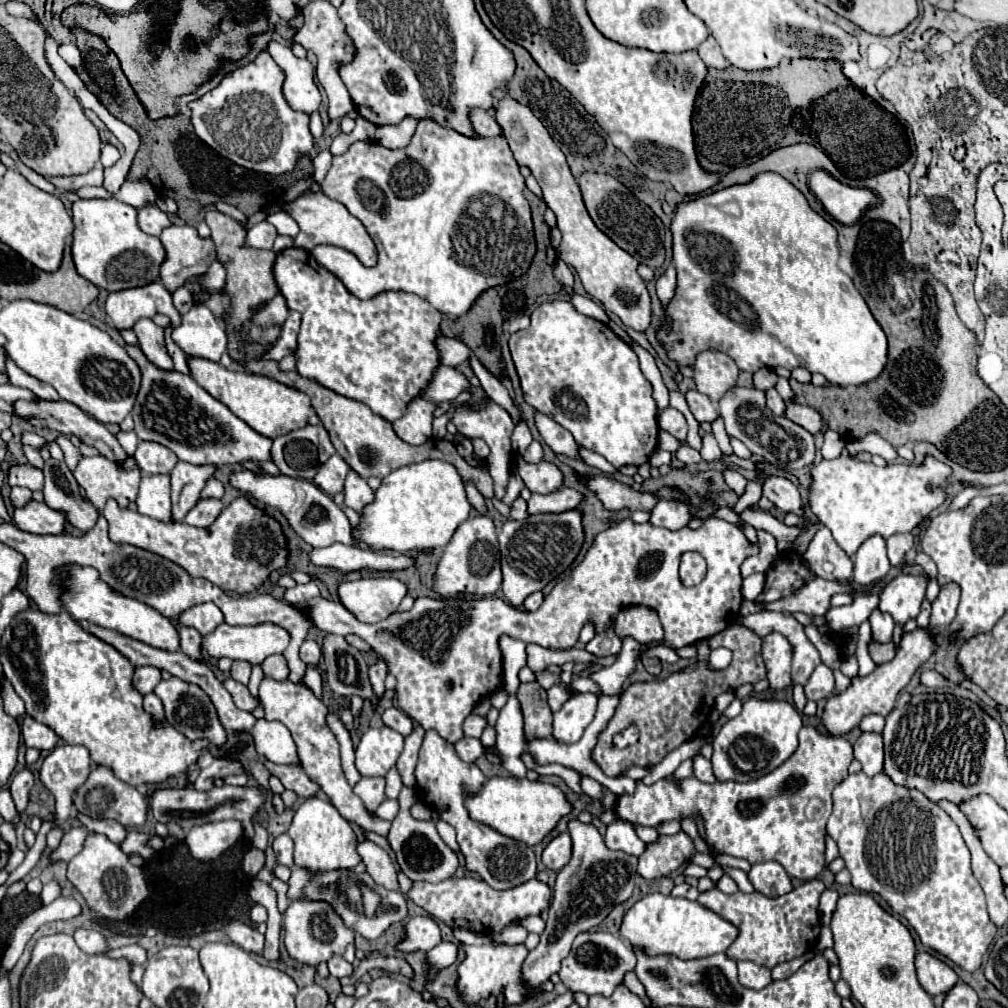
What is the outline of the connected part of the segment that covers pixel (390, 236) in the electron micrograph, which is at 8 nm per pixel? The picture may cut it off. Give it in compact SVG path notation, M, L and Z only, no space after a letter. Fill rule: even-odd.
M476 109L468 117L472 129L478 133L476 139L468 139L458 131L440 127L438 123L432 123L432 119L420 119L408 147L386 149L376 141L356 141L344 155L332 159L322 191L330 199L340 201L364 223L368 235L376 243L378 263L376 267L362 267L354 253L339 247L334 253L334 247L330 245L314 247L312 255L358 299L370 299L380 291L408 291L424 297L432 307L454 319L464 315L482 291L510 283L528 271L536 245L530 205L522 195L526 187L524 177L518 171L518 163L494 115L484 109ZM484 195L498 197L502 201L482 201Z

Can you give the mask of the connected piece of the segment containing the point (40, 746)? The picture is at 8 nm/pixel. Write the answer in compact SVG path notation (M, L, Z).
M26 717L22 721L22 737L26 747L34 747L38 751L52 751L58 745L58 735L32 717Z

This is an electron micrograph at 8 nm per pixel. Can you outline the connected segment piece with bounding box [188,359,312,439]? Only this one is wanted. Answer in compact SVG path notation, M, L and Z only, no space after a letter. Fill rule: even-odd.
M188 359L188 367L190 375L196 379L196 383L200 383L200 387L204 387L214 399L220 399L234 415L238 415L242 421L246 421L254 431L258 431L264 437L276 439L308 423L312 411L310 399L298 389L292 389L264 375L230 371L220 363L212 363L208 359Z

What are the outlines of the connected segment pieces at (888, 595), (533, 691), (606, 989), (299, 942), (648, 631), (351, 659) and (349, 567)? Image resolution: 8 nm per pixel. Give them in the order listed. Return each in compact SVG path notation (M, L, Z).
M900 571L880 593L880 611L894 617L896 623L906 623L920 613L920 603L926 593L926 575Z
M520 683L516 697L524 713L524 733L528 739L552 739L552 711L540 683Z
M584 931L580 933L568 957L562 961L560 979L570 991L582 991L586 995L612 995L612 991L624 983L624 977L628 971L634 971L636 967L636 955L634 951L616 935L604 933L604 931Z
M296 899L284 913L284 945L290 957L298 963L318 965L320 961L328 961L332 955L342 955L344 949L354 943L354 931L344 925L340 915L332 911L330 903Z
M634 605L622 609L616 617L616 633L618 637L634 637L638 643L662 643L664 631L654 609Z
M326 635L322 653L326 663L326 677L336 695L358 695L362 699L372 701L368 665L358 649L348 645L346 639L340 635Z
M334 543L330 547L314 549L310 553L312 563L320 567L332 567L338 571L358 571L358 569L374 569L374 571L396 571L414 565L414 559L400 555L376 555L372 551L362 551L358 547Z

